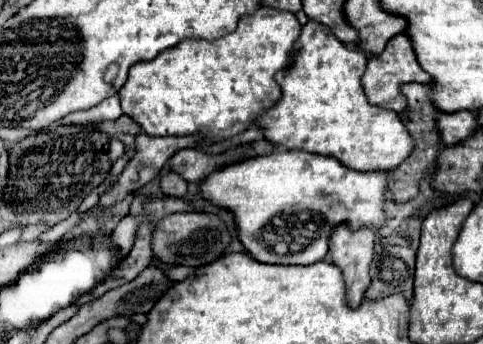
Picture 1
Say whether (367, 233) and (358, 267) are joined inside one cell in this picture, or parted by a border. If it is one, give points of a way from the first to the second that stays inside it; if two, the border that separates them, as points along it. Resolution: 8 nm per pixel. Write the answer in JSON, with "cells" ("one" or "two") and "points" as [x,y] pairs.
{"cells":"one","points":[[365,251]]}

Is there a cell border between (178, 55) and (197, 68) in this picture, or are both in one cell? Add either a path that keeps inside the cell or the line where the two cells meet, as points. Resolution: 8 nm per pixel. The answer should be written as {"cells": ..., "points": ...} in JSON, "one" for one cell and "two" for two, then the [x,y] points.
{"cells":"one","points":[[186,61]]}

